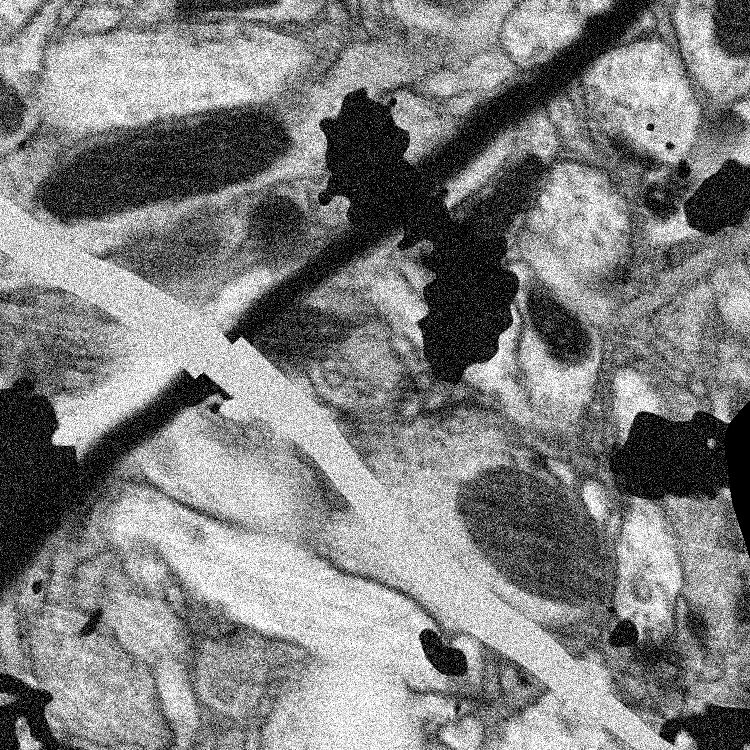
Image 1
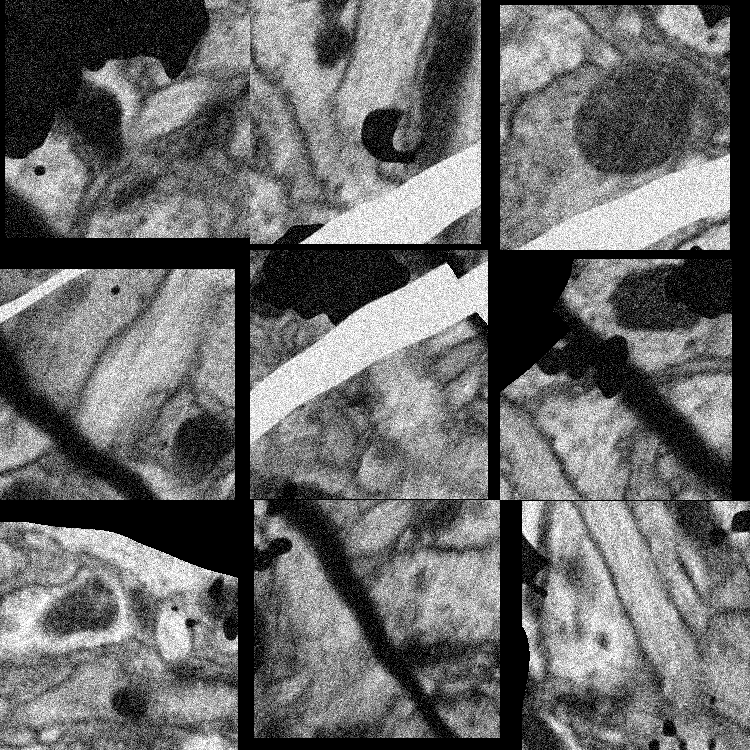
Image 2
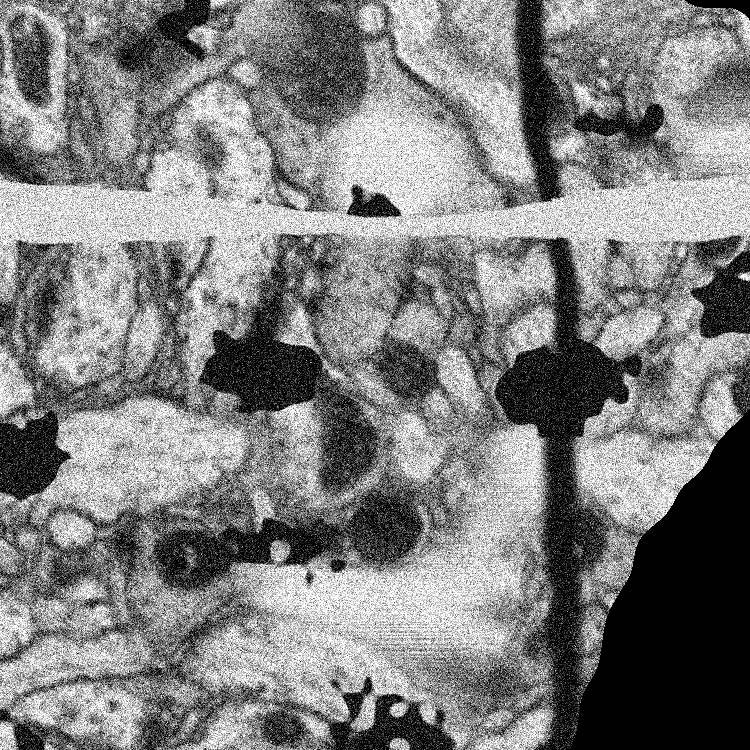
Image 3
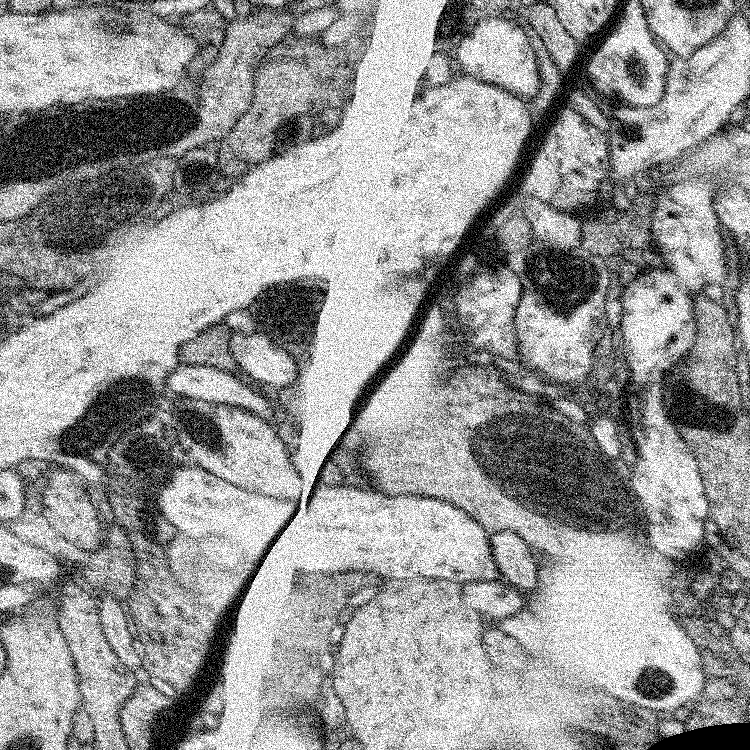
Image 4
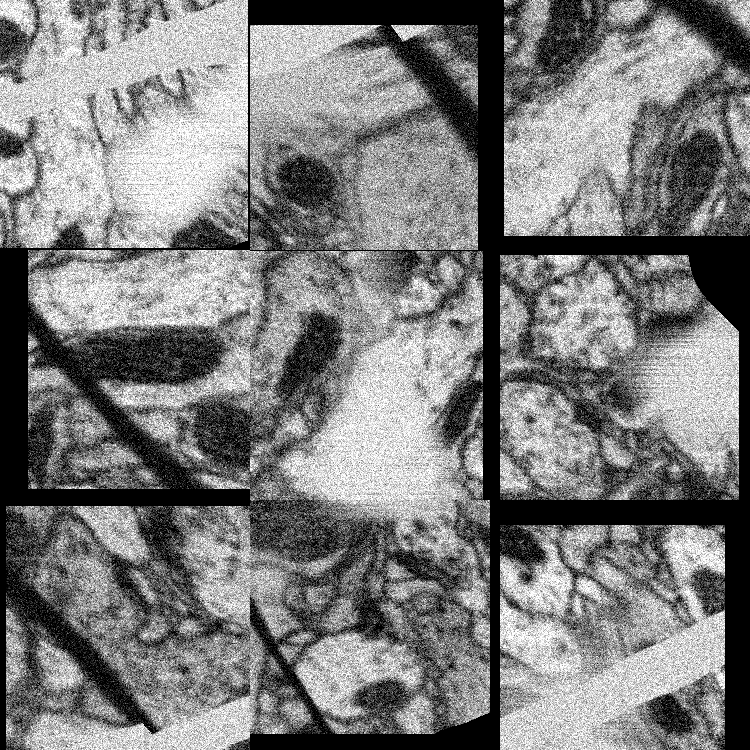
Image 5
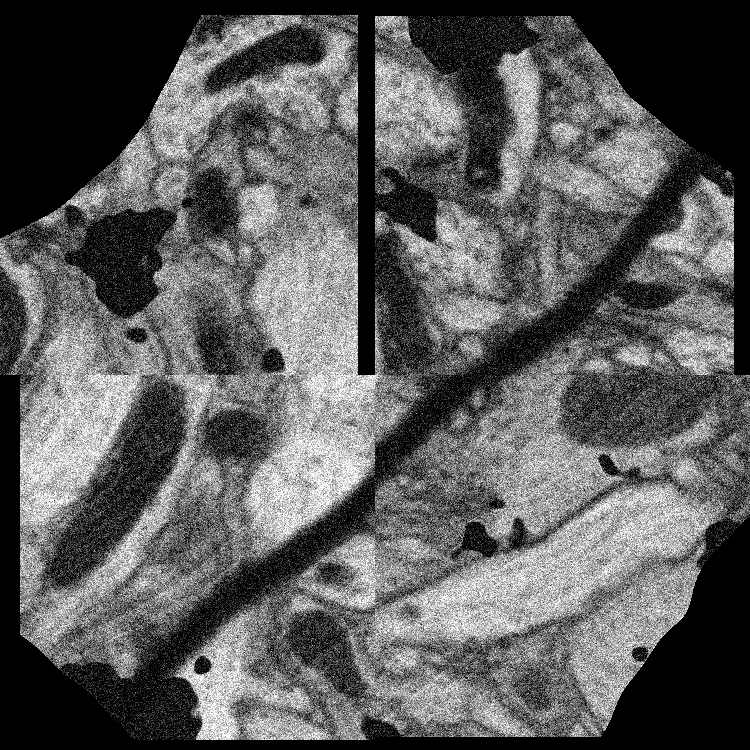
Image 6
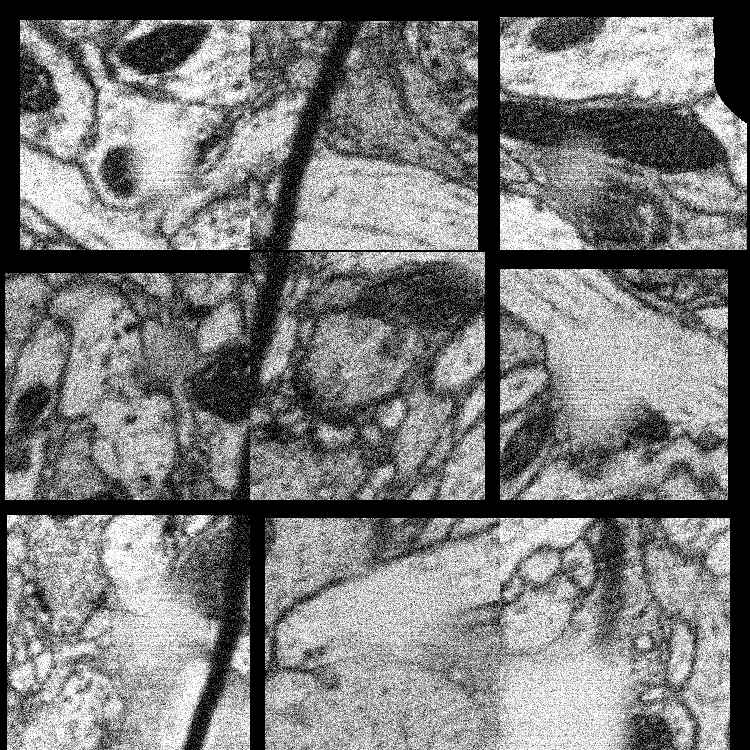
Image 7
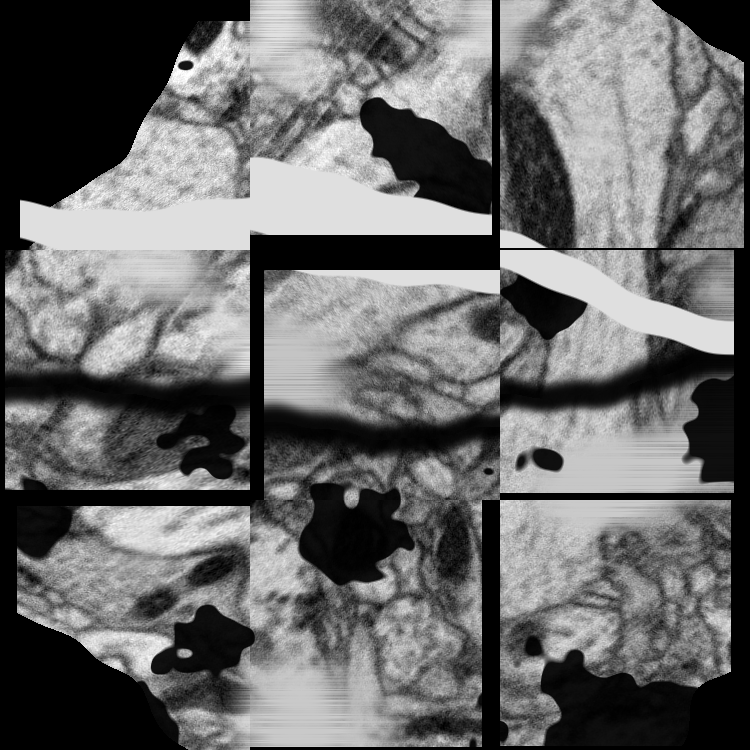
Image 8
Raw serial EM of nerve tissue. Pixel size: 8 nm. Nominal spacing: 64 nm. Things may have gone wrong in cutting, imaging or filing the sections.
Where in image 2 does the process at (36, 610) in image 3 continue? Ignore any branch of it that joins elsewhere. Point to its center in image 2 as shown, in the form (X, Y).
(655, 521)

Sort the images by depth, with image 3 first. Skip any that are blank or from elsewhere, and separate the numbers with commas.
3, 2, 5, 6, 1, 4, 7, 8

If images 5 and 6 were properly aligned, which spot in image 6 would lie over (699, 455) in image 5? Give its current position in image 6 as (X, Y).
(570, 185)

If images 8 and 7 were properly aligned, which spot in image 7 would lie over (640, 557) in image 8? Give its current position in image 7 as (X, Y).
(340, 116)

